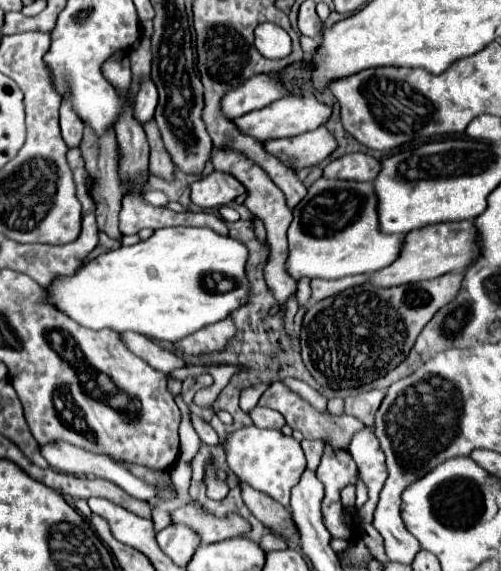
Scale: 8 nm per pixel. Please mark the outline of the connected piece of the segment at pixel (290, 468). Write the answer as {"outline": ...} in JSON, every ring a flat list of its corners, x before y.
{"outline":[[248,426,228,434,226,440,220,440,220,446,224,448,230,470,238,476,240,482,246,482,258,492,264,492,282,506,290,504,290,490,300,482,300,476,306,470,306,458,300,442,296,442,292,436,284,436,280,430]]}

